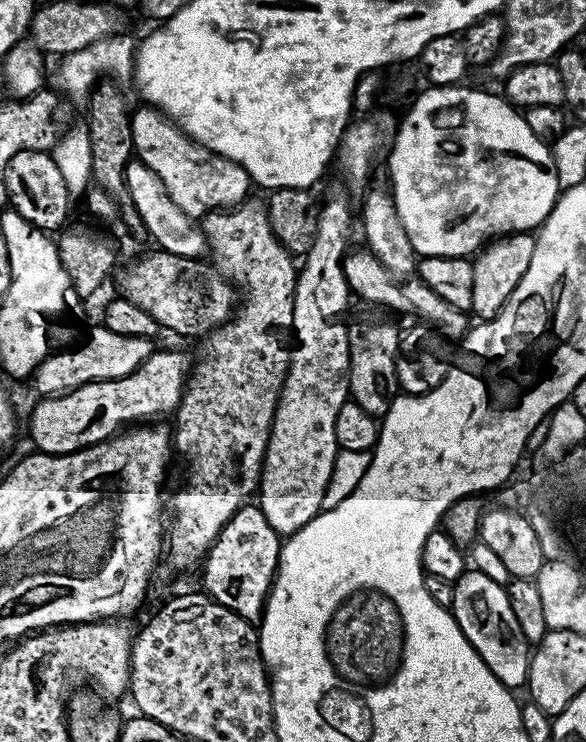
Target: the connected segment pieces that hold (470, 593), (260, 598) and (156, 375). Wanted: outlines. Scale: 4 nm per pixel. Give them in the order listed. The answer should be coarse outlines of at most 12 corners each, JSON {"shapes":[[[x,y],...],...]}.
{"shapes":[[[465,570],[452,617],[509,690],[528,682],[530,645],[507,587]],[[244,505],[206,553],[203,591],[253,624],[279,533]],[[156,350],[128,376],[41,399],[28,424],[66,455],[175,413],[190,360]]]}

